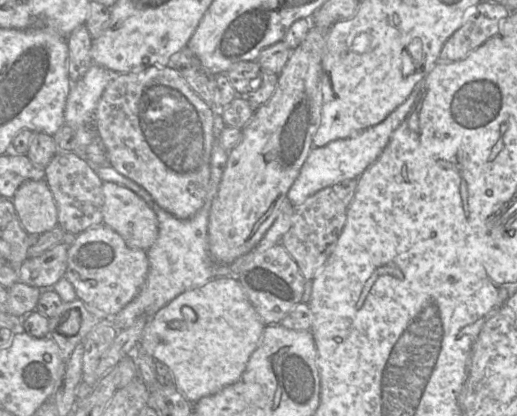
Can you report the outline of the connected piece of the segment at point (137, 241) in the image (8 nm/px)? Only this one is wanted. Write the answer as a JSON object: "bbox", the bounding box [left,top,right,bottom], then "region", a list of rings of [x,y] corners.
{"bbox":[103,182,158,251],"region":[[[103,182],[103,197],[103,224],[118,233],[128,247],[148,251],[158,237],[154,211],[133,191],[113,182]]]}

